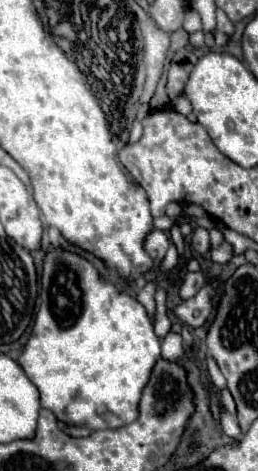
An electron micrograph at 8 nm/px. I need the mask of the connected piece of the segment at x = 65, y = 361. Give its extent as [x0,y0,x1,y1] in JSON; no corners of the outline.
[18,246,160,430]

